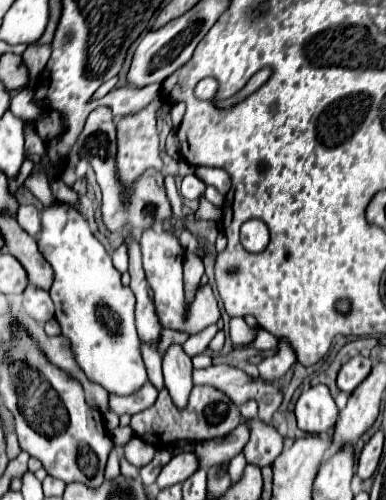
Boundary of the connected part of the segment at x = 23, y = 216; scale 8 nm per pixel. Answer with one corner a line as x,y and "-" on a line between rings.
21,206
19,212
17,212
17,222
35,240
39,238
39,234
41,234
41,218
39,218
39,210
35,206

